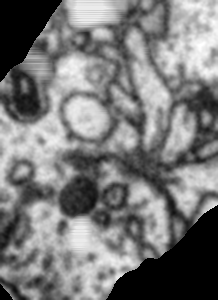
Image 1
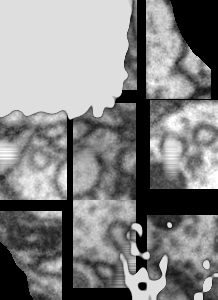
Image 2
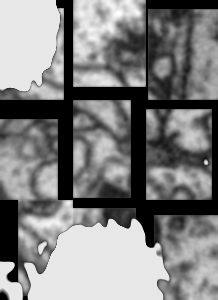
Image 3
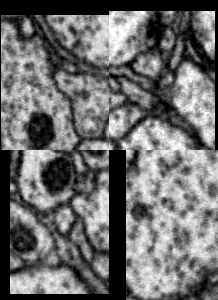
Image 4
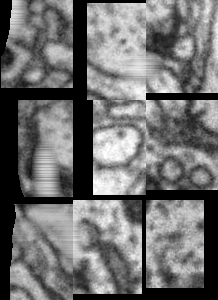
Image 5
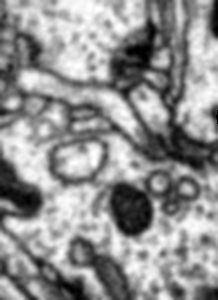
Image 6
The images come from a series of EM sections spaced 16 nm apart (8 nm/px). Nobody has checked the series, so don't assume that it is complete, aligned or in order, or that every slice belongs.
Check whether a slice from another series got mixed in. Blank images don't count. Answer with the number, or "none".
4

